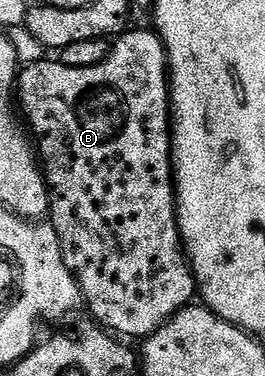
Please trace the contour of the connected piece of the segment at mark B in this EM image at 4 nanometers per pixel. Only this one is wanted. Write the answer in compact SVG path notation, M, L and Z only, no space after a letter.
M144 26L135 30L129 30L122 36L115 37L114 43L108 49L108 57L102 62L98 62L98 66L86 66L85 68L71 68L65 64L57 62L55 59L45 58L38 61L36 64L25 64L19 69L18 72L18 108L22 113L23 119L28 119L27 127L32 127L31 135L38 141L38 160L42 165L42 171L44 173L44 180L48 183L48 210L50 213L50 223L52 229L58 234L58 242L60 243L60 249L62 250L62 258L66 262L66 266L70 270L70 274L78 282L80 287L80 294L83 303L88 304L91 319L95 320L101 328L113 333L124 336L140 336L139 338L147 338L153 336L160 327L166 323L171 316L181 312L183 308L189 307L197 299L198 289L196 287L196 279L192 273L192 265L188 263L188 257L184 254L184 245L180 242L180 227L176 221L176 186L174 183L174 177L172 175L172 101L168 95L168 52L164 49L164 44L160 41L160 35L155 30L144 29Z

